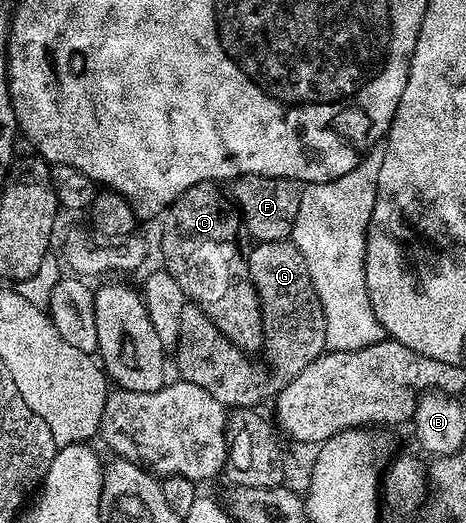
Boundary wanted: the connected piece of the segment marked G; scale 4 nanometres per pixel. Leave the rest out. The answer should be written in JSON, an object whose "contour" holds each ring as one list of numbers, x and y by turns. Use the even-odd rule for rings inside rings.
{"contour":[[290,240,258,242,253,246,255,248,248,252,250,277,258,287,262,307,262,343,270,372,257,368,250,361,253,359,230,342,197,304,187,302,180,314,177,375,208,390,216,402,225,404,230,410,258,408,265,396,273,397,287,382,296,378,308,362,316,362,316,358,327,351,324,310,313,288,303,254]]}

